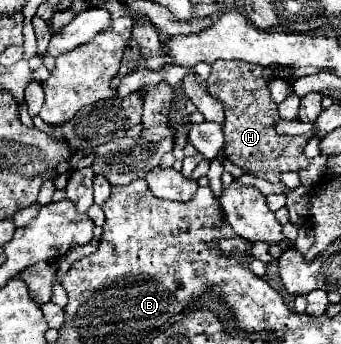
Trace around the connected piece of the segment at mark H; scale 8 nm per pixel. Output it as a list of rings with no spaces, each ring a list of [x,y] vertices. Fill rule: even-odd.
[[[218,60],[212,64],[208,76],[208,92],[214,98],[220,98],[226,110],[224,130],[224,152],[232,164],[242,168],[246,174],[264,176],[268,182],[280,182],[280,174],[288,170],[304,170],[310,166],[310,160],[304,156],[306,138],[302,136],[284,136],[278,134],[274,124],[280,120],[278,106],[270,98],[268,82],[278,78],[278,72],[286,70],[284,66],[256,66],[242,60]]]

